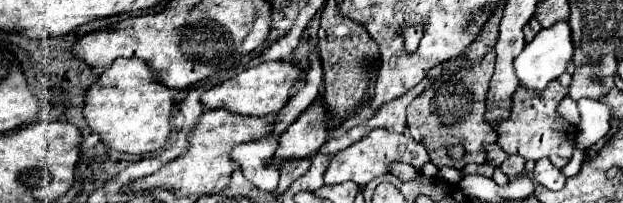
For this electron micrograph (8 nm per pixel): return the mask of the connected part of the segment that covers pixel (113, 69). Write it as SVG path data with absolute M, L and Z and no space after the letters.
M117 59L89 89L83 115L91 131L97 133L107 147L121 153L145 155L167 143L173 131L173 107L175 101L171 89L157 83L153 71L143 63L143 59Z

